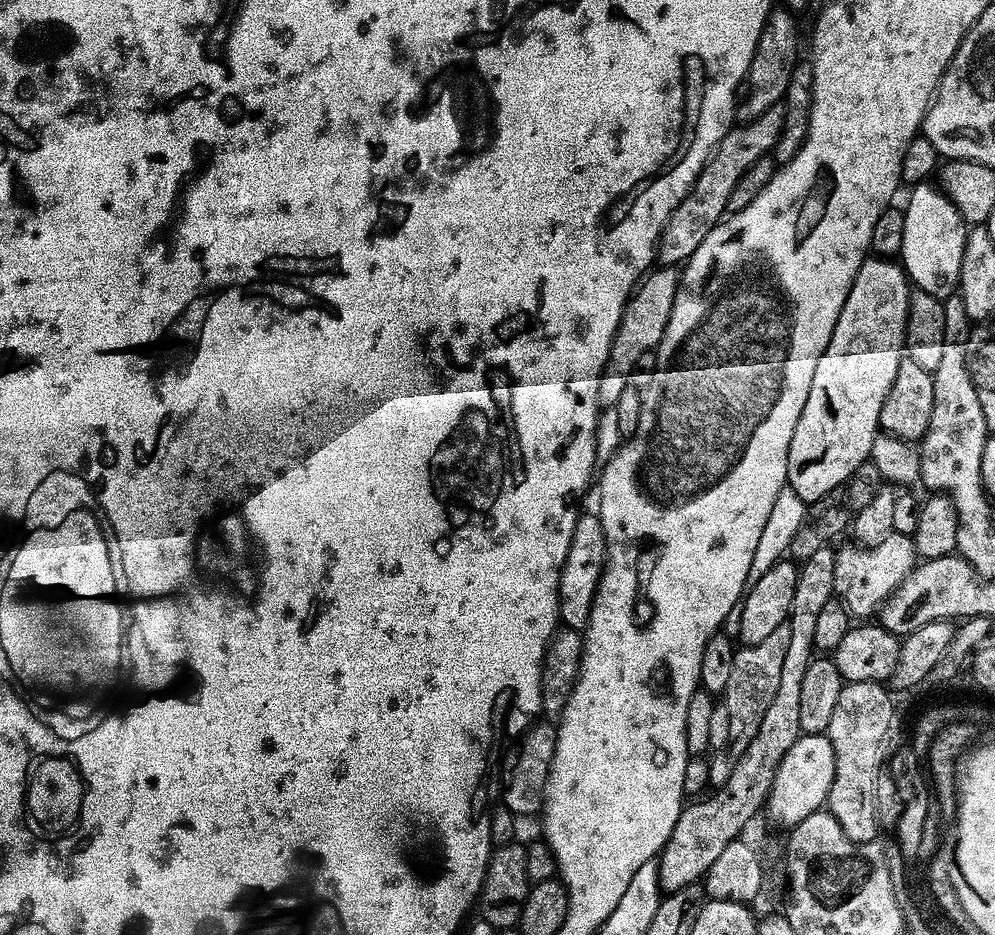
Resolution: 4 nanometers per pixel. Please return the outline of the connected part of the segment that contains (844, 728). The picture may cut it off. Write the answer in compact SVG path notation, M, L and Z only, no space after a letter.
M874 680L845 683L842 694L838 694L838 703L834 706L826 733L833 744L836 759L836 773L826 808L838 826L842 826L846 838L856 844L870 844L877 839L878 822L872 818L872 810L876 806L876 772L879 772L883 735L886 734L892 713L896 711L892 704L893 693L884 687L883 683Z

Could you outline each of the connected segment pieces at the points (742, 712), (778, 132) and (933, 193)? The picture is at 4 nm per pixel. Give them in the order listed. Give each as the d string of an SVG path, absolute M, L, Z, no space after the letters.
M787 623L778 626L778 630L773 630L763 642L749 644L741 647L732 658L732 673L728 689L722 694L722 702L730 714L730 742L726 749L726 754L718 762L712 762L709 766L709 778L713 785L723 786L728 781L728 776L732 773L732 767L735 761L742 758L746 746L758 734L758 728L762 726L762 718L766 718L766 710L770 707L770 702L774 702L774 694L778 691L778 682L782 682L782 662L786 659L786 650L790 647L790 630Z
M777 106L751 122L753 124L748 124L745 128L733 127L720 139L708 163L701 167L700 176L694 181L688 197L672 212L658 241L658 260L661 265L683 265L704 241L708 231L720 223L725 215L724 207L729 207L736 183L757 160L775 149L784 130L786 112L783 107Z
M928 182L917 183L916 189L908 196L908 205L903 205L904 229L902 250L899 259L902 267L921 291L931 296L947 298L953 295L960 282L962 254L966 246L966 221L939 187L931 188Z

